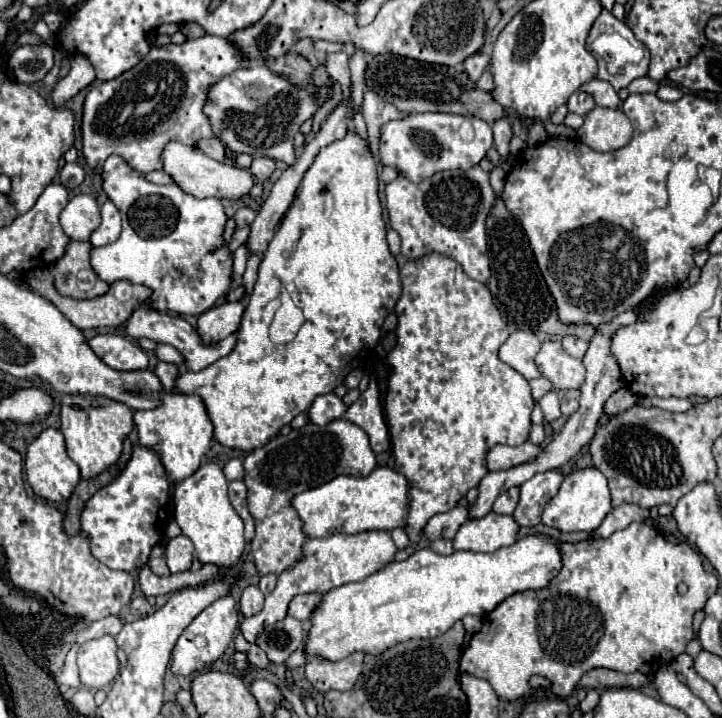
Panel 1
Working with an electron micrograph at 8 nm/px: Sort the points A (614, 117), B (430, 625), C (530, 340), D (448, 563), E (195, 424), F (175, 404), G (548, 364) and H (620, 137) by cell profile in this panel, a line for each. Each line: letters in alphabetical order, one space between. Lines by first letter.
A H
B D
C
E F
G

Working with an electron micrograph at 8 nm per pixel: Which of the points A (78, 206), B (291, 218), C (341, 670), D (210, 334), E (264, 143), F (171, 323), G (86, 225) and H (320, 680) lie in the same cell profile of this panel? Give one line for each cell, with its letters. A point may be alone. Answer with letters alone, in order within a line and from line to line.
A G
B
C H
D
E
F

